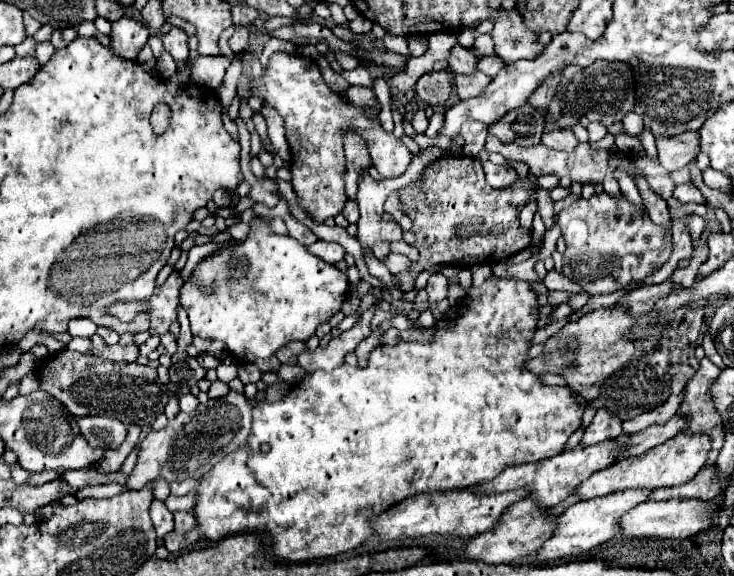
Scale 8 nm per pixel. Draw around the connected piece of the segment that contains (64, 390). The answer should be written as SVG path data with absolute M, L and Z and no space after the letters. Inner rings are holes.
M62 350L46 362L48 374L40 374L40 390L50 392L58 398L74 416L110 416L122 420L126 426L152 424L170 400L168 388L160 382L152 366L136 362L110 362L96 356Z

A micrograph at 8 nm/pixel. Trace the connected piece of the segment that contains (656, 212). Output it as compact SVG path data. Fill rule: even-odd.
M640 176L640 180L636 180L636 186L640 190L640 196L644 200L644 206L648 210L648 216L654 224L670 224L670 214L668 214L668 206L666 200L656 196L656 192L652 192L652 188L648 188L648 184L644 184L644 176Z

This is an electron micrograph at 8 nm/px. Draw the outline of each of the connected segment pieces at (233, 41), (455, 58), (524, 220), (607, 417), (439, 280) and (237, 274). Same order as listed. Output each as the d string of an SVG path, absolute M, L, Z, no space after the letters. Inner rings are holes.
M238 28L234 32L234 36L230 38L230 46L232 46L232 50L236 54L240 54L240 52L244 52L248 48L248 36L250 36L250 30L248 28Z
M460 44L452 46L452 52L448 56L448 66L454 74L474 74L476 64L478 64L478 58L470 50L466 50Z
M535 199L529 200L528 204L520 211L519 222L524 230L528 231L532 227L534 215L537 211L537 201Z
M596 412L592 424L586 428L582 444L598 444L610 438L618 438L622 434L622 420L618 416L612 416L612 412Z
M444 274L430 276L426 292L428 292L430 302L442 302L446 298L446 292L448 292L448 278Z
M262 218L252 220L248 240L234 246L224 246L220 252L214 252L212 258L202 260L188 284L190 286L184 286L180 292L180 306L190 316L192 334L224 342L228 354L238 362L256 362L260 358L270 358L278 352L278 348L294 340L308 342L316 328L328 322L340 310L348 292L348 276L344 272L312 256L292 236L274 234L268 228L268 222ZM204 284L214 286L212 296L202 294L200 286Z

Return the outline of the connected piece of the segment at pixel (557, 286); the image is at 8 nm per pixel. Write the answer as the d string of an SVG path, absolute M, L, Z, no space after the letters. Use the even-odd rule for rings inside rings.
M552 270L552 272L546 274L544 284L546 284L548 290L566 290L566 292L570 292L570 294L578 294L578 292L582 292L580 286L574 286L566 276L558 274L556 270Z

